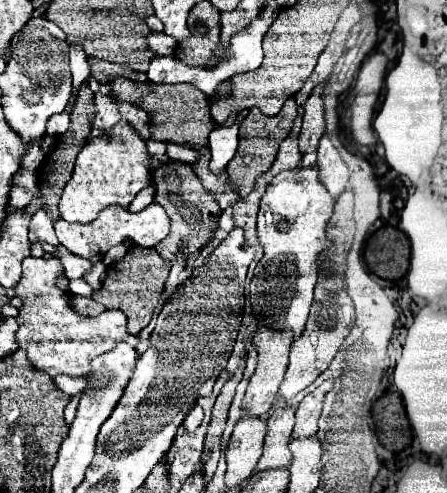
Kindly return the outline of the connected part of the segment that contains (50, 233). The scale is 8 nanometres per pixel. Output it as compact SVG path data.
M42 208L32 216L29 231L41 242L46 242L53 246L60 244L55 235L54 222Z

